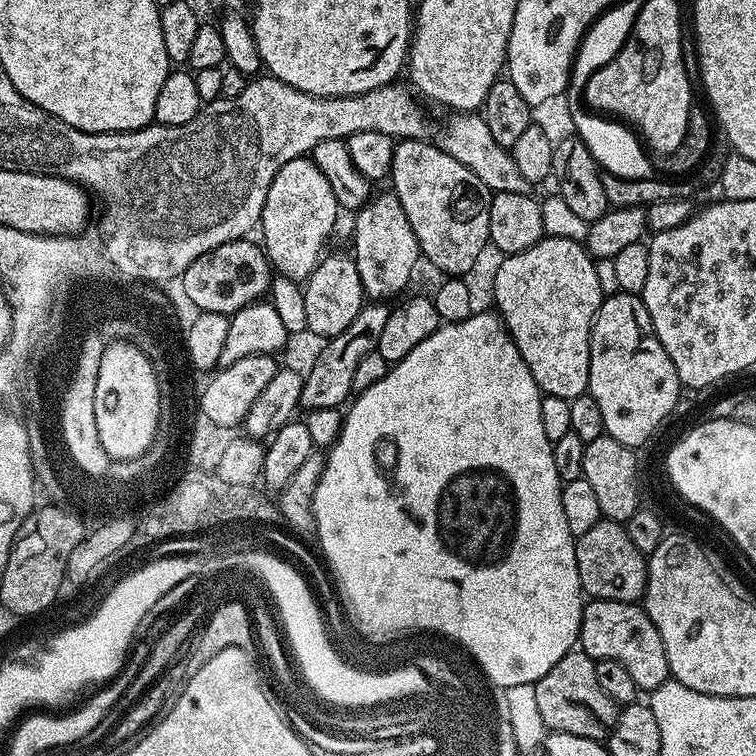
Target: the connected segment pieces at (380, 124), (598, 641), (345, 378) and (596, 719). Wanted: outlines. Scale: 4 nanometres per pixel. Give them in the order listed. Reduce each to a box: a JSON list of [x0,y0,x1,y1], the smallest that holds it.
[[238,74,425,165],[578,599,670,694],[299,304,389,411],[534,654,621,741]]

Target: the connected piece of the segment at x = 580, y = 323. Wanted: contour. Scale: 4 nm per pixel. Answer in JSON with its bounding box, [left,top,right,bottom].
[492,236,602,401]

